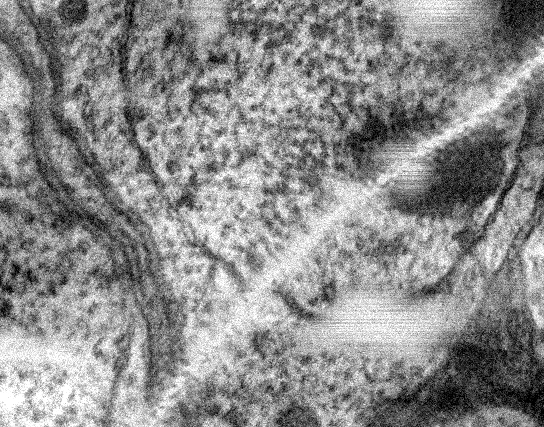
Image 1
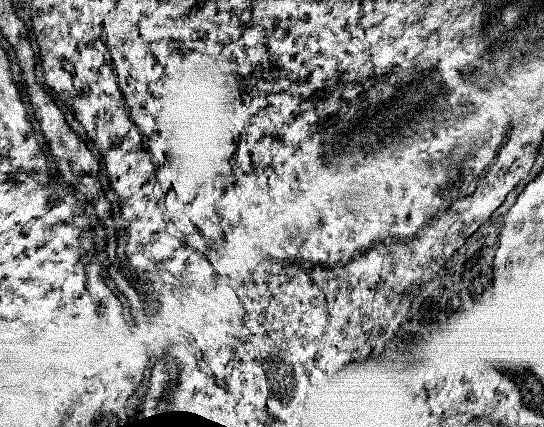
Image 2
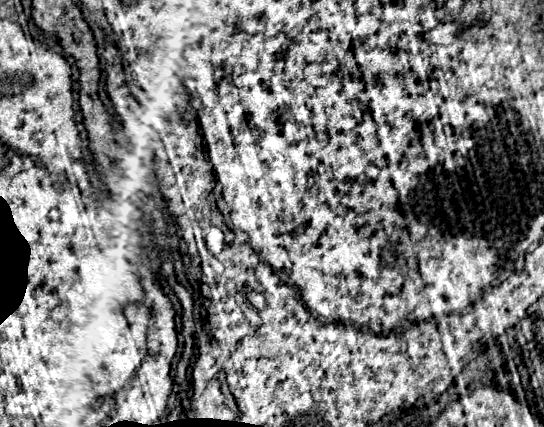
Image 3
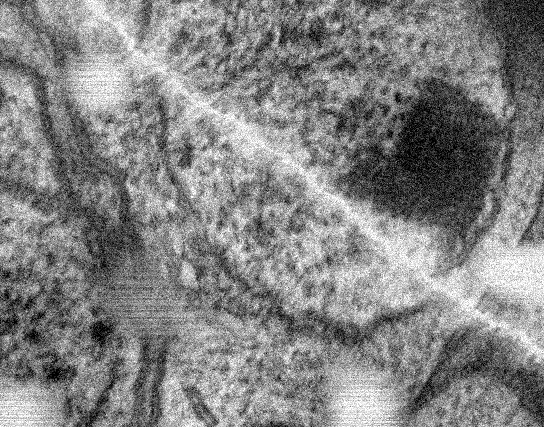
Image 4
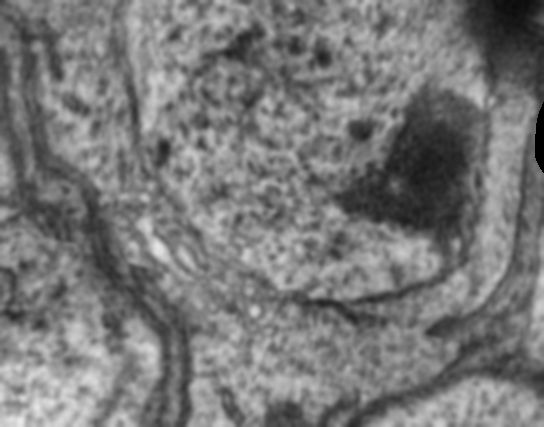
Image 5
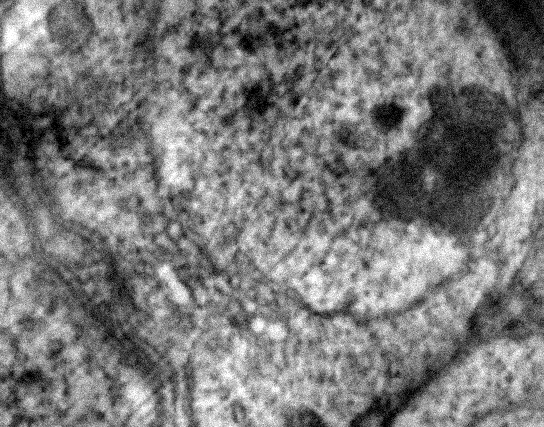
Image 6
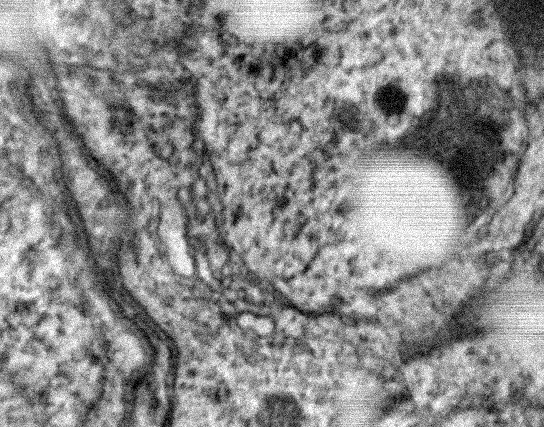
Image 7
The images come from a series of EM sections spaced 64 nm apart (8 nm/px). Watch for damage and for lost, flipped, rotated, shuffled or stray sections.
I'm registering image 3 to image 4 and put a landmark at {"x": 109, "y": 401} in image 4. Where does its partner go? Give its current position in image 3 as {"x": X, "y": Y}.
{"x": 136, "y": 380}

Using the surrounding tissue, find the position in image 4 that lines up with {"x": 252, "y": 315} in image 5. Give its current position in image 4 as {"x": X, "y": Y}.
{"x": 233, "y": 328}

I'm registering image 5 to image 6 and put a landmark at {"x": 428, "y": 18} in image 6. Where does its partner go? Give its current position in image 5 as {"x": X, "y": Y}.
{"x": 418, "y": 34}

